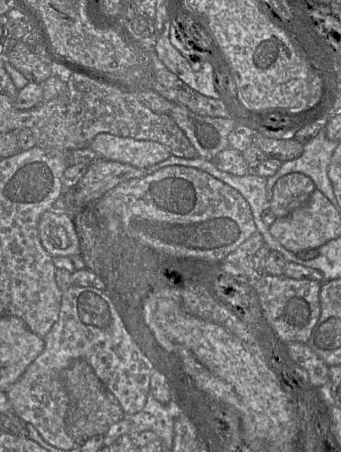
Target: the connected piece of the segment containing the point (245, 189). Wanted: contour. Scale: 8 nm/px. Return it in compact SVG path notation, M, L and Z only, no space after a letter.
M171 155L166 160L147 167L147 175L171 165L182 165L203 170L237 190L249 204L257 231L262 235L264 243L271 250L281 253L288 262L297 264L299 264L299 260L307 262L307 260L299 258L295 253L282 246L281 243L272 236L269 227L262 220L262 212L270 207L270 201L267 199L266 191L268 177L259 176L257 174L236 176L219 170L212 160L205 160L199 156L193 159L186 159L175 155Z

